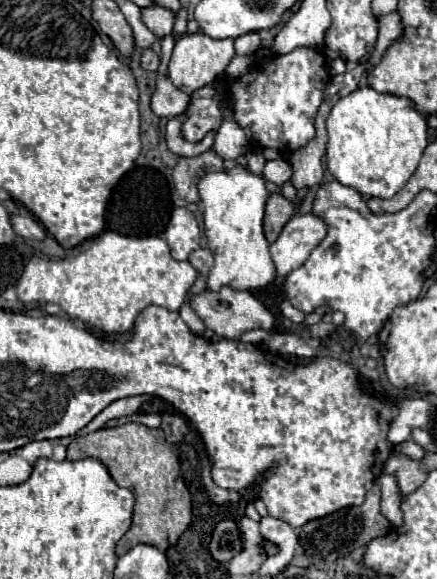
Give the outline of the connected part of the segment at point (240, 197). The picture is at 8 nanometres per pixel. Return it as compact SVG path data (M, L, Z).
M234 165L232 169L204 173L198 181L198 191L204 205L204 235L214 255L214 267L208 273L206 285L212 291L218 291L218 287L226 283L240 291L258 291L270 285L274 281L274 263L262 229L264 205L270 195L264 177L252 173L244 165Z

